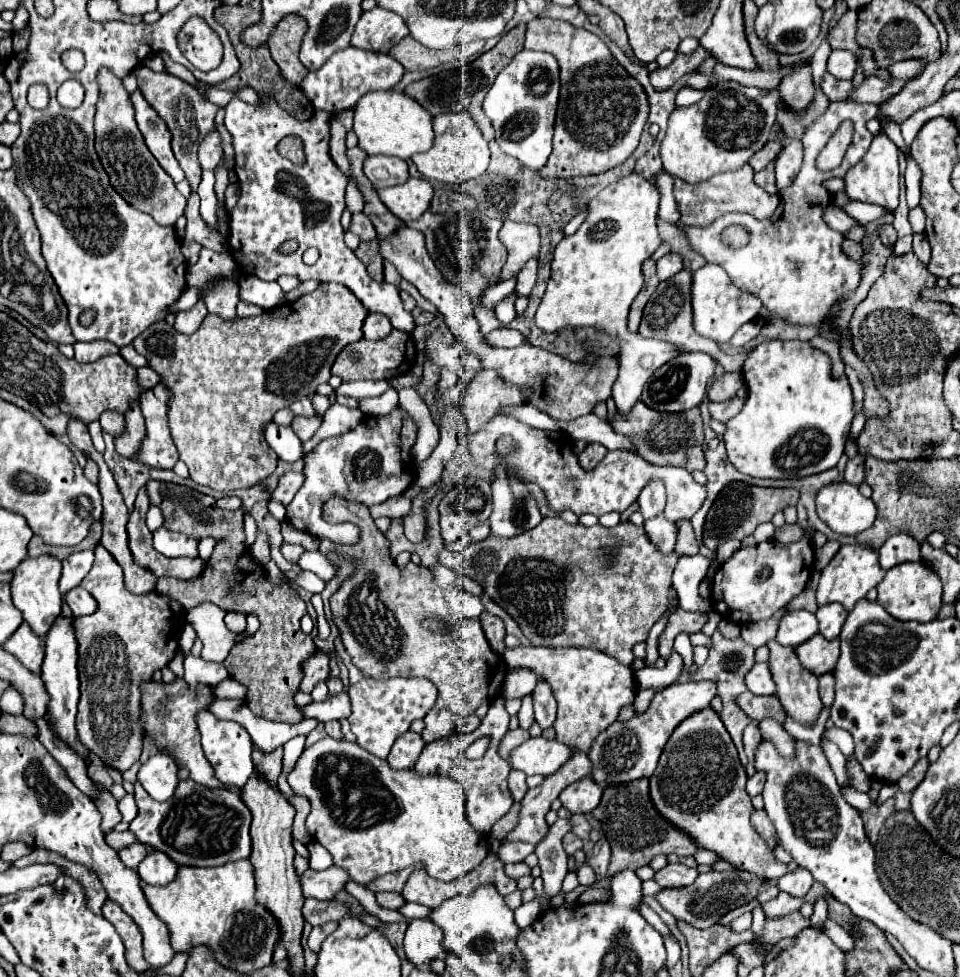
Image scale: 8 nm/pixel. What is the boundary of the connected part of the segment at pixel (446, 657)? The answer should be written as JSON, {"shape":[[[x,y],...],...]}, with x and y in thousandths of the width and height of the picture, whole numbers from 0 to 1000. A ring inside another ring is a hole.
{"shape":[[[344,510],[338,516],[335,530],[340,534],[352,536],[352,534],[369,534],[377,542],[377,553],[373,559],[367,561],[356,561],[363,563],[360,569],[369,575],[369,585],[365,588],[363,594],[356,596],[352,606],[344,612],[344,622],[346,622],[346,637],[354,645],[354,653],[360,661],[360,667],[367,671],[367,678],[371,684],[375,684],[381,692],[385,694],[410,694],[410,692],[444,692],[450,696],[456,704],[456,721],[453,721],[442,735],[443,745],[440,747],[440,755],[444,759],[463,755],[473,751],[473,745],[490,731],[496,729],[498,723],[510,721],[527,694],[527,680],[523,671],[519,671],[513,665],[513,680],[504,676],[504,667],[500,663],[488,663],[490,659],[483,657],[483,651],[477,649],[479,643],[471,643],[467,649],[450,649],[444,643],[438,641],[438,635],[444,631],[454,631],[467,639],[471,639],[471,633],[465,631],[465,616],[460,610],[460,604],[450,598],[450,588],[442,579],[433,579],[425,575],[421,581],[417,581],[408,569],[406,569],[406,553],[392,540],[383,520],[367,514],[358,514],[354,510]]]}

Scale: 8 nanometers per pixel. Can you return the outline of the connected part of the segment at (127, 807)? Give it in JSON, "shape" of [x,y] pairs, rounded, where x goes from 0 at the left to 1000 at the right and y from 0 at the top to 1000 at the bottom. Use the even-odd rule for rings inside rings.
{"shape":[[[131,813],[125,821],[123,821],[123,829],[127,833],[127,841],[138,841],[142,837],[142,821],[138,813]]]}

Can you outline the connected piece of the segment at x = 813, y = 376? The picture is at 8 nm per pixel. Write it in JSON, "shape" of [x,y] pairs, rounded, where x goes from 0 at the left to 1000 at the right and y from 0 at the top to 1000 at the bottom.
{"shape":[[[798,348],[792,350],[775,371],[775,391],[779,395],[779,409],[771,424],[756,432],[756,461],[767,481],[788,489],[835,489],[873,475],[883,450],[885,432],[890,428],[888,397],[881,385],[867,385],[867,371],[863,362],[833,348]]]}

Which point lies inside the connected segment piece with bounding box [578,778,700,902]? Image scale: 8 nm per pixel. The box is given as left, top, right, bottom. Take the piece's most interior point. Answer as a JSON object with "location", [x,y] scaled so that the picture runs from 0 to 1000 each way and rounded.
{"location":[663,852]}

